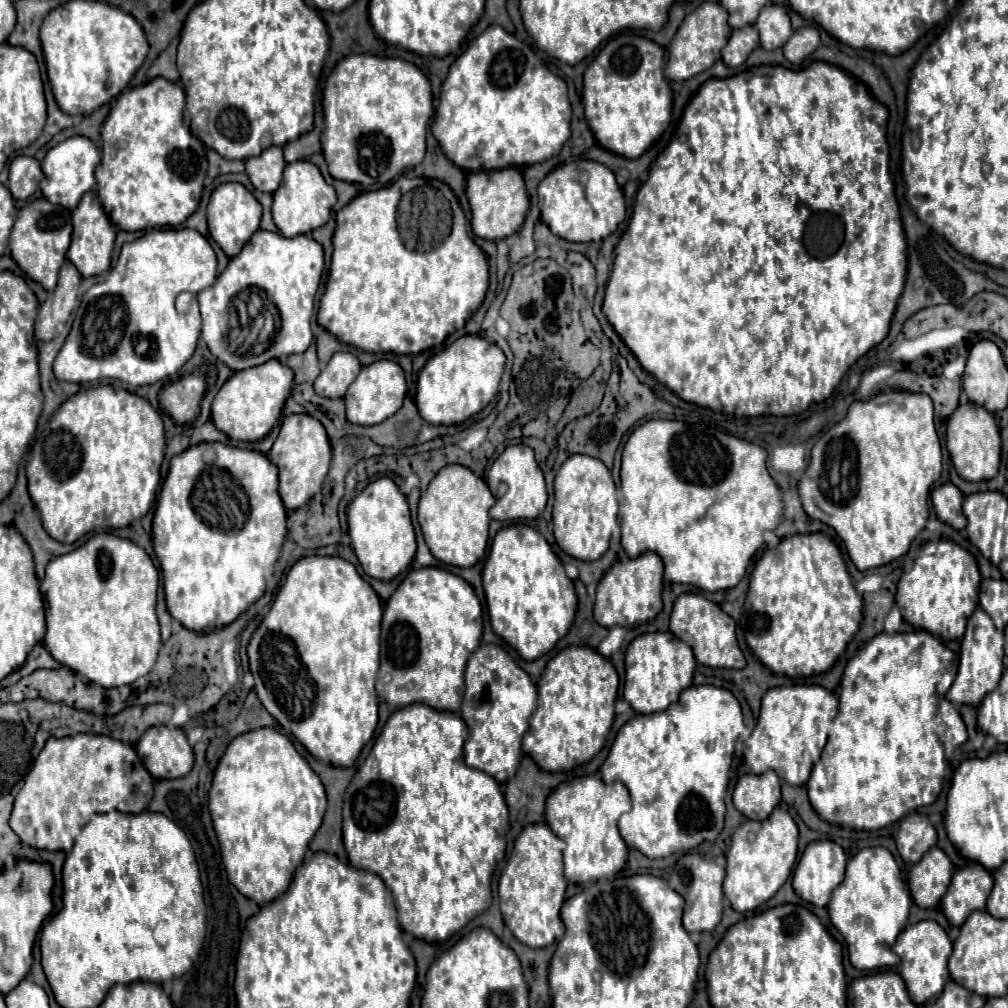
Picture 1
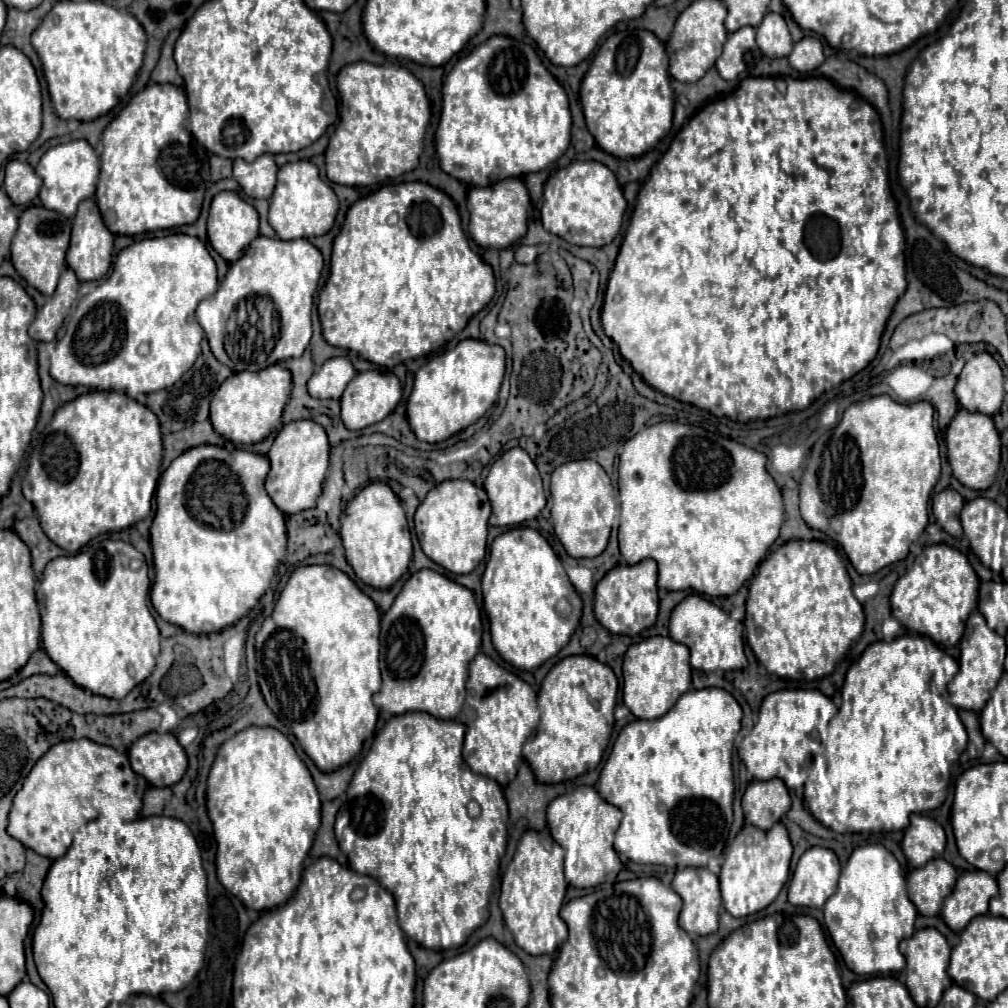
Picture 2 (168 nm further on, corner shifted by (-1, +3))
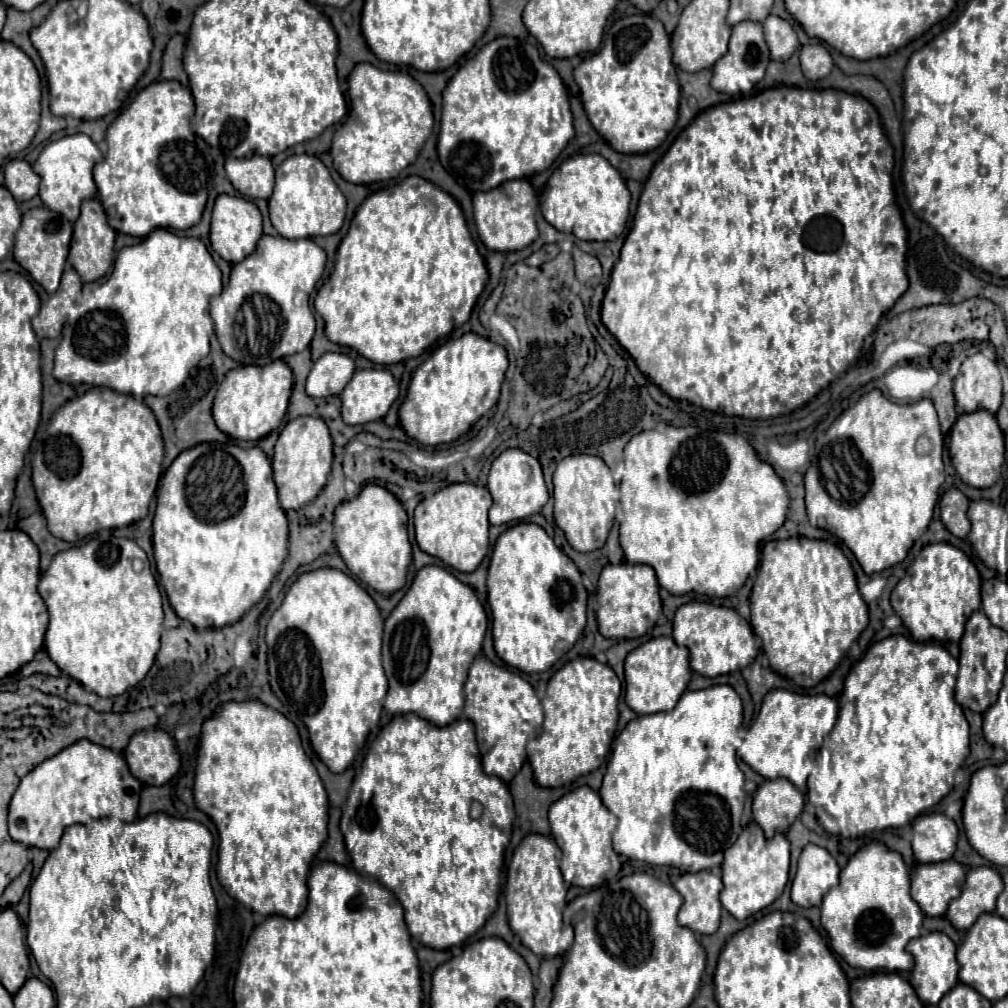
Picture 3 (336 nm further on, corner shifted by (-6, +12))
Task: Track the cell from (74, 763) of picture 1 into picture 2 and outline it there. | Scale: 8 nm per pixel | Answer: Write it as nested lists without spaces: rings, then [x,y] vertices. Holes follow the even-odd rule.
[[[87,738],[67,740],[49,748],[25,778],[13,800],[7,832],[25,848],[55,860],[67,852],[73,832],[81,822],[89,822],[99,814],[115,814],[123,822],[137,820],[145,790],[145,780],[129,768],[125,754]]]

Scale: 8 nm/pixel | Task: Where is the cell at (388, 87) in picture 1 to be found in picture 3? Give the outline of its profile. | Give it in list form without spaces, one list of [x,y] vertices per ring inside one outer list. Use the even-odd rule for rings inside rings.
[[[358,63],[348,75],[348,95],[350,95],[350,113],[344,125],[334,133],[332,139],[332,161],[334,169],[350,183],[374,183],[398,177],[398,173],[416,161],[420,149],[432,133],[434,117],[428,95],[424,87],[404,71],[382,71],[370,63]]]

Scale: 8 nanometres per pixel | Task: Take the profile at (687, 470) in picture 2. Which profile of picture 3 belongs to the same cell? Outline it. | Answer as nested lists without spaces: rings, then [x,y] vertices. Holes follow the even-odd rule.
[[[662,425],[642,431],[626,443],[620,505],[624,511],[620,545],[628,563],[650,565],[656,571],[660,587],[672,595],[694,591],[708,597],[728,597],[758,567],[762,541],[782,527],[788,511],[788,491],[772,465],[762,461],[744,437],[702,431],[696,425]]]

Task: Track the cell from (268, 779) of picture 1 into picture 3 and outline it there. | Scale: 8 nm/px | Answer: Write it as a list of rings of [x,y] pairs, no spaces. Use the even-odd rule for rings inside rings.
[[[260,701],[226,703],[226,705],[222,705],[216,711],[216,715],[210,717],[204,723],[204,727],[202,727],[202,743],[200,743],[200,755],[198,755],[198,767],[196,767],[194,797],[196,797],[198,809],[204,811],[206,815],[210,815],[212,821],[216,823],[216,827],[218,827],[220,845],[218,845],[216,873],[218,873],[218,881],[228,891],[228,895],[232,895],[234,899],[238,899],[240,903],[244,903],[246,907],[254,909],[260,915],[298,917],[304,911],[304,907],[306,907],[306,877],[308,877],[310,861],[314,859],[314,855],[318,853],[320,845],[328,837],[328,833],[326,833],[326,825],[328,825],[328,795],[326,795],[326,789],[324,789],[324,785],[322,785],[322,781],[318,777],[316,767],[312,765],[312,761],[306,757],[306,753],[302,749],[300,735],[298,735],[298,729],[294,727],[294,723],[288,721],[282,713],[274,711],[272,707],[262,705]]]

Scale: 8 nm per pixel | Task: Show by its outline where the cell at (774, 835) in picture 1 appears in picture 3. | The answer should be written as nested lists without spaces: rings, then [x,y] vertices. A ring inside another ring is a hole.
[[[750,821],[748,827],[740,833],[734,847],[726,851],[724,863],[722,863],[722,895],[720,901],[726,911],[730,911],[736,919],[746,919],[754,915],[756,911],[768,907],[772,901],[776,901],[786,883],[788,883],[788,871],[790,871],[790,841],[784,833],[778,833],[770,839],[764,837],[764,831],[758,827],[758,823]]]

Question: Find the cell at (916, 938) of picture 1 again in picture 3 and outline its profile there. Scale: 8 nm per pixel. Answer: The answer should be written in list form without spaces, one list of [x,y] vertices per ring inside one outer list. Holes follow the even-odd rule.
[[[934,931],[934,933],[924,933],[916,939],[912,939],[908,943],[908,951],[914,957],[914,967],[910,971],[912,987],[916,989],[922,1003],[926,1003],[926,1005],[938,1003],[942,999],[942,995],[946,995],[950,991],[950,987],[954,987],[958,983],[958,961],[954,957],[956,945],[952,943],[952,939],[946,933]]]

